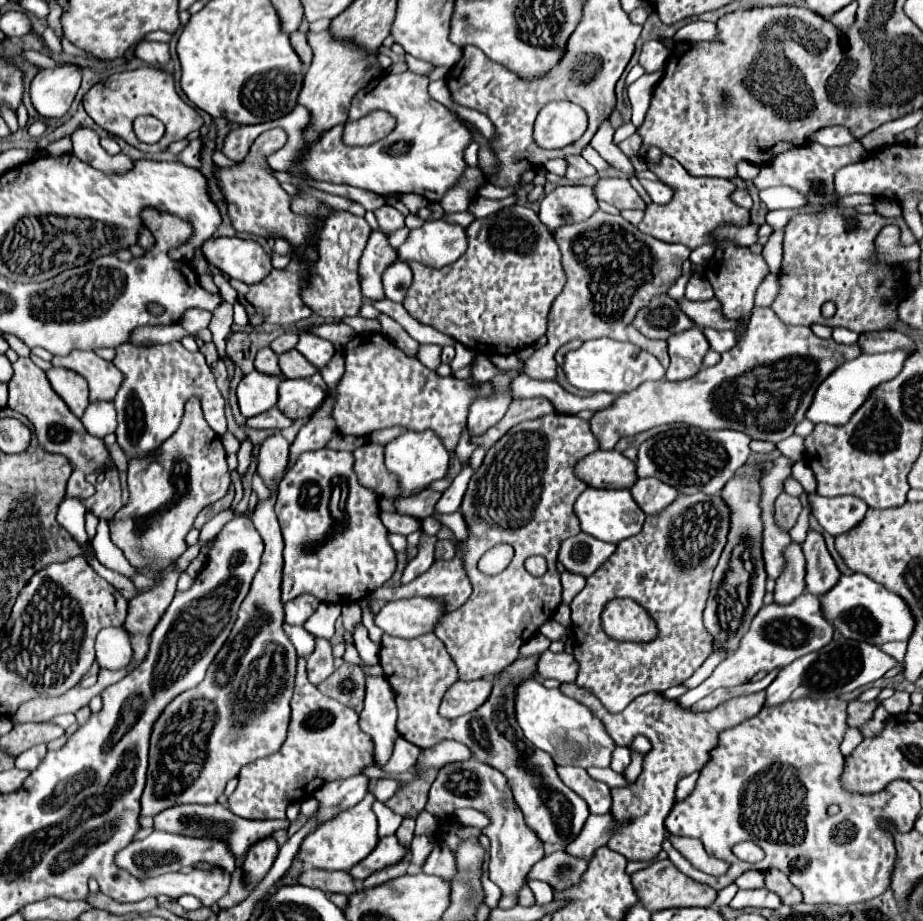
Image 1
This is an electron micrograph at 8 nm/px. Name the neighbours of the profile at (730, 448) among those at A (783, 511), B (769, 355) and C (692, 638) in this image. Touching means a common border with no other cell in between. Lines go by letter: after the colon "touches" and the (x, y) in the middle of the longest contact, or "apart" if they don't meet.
A: apart
B: touches (715, 429)
C: touches (700, 491)

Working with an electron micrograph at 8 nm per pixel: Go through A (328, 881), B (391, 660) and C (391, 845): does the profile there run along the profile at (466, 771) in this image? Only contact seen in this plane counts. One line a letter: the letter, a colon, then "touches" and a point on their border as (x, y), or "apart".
A: apart
B: touches (512, 795)
C: apart

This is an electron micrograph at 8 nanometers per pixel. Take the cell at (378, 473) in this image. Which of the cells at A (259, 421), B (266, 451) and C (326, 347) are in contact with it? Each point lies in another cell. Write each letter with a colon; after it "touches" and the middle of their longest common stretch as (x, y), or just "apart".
A: apart
B: apart
C: apart

